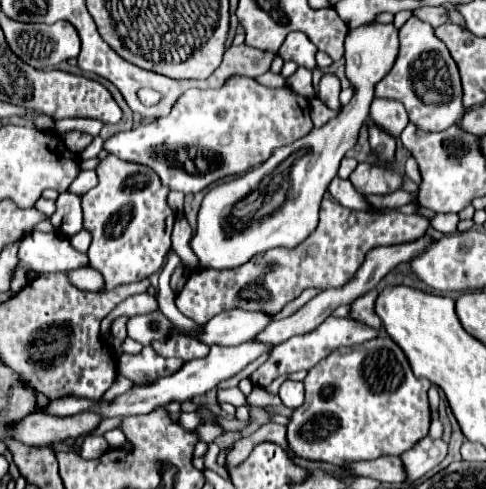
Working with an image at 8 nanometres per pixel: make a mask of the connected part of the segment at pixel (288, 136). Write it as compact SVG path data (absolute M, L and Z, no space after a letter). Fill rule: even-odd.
M232 75L232 79L218 89L188 89L180 103L172 107L170 115L110 137L104 143L104 149L124 161L154 169L170 191L198 193L222 177L242 175L262 165L272 149L292 145L310 131L312 121L306 97L294 93L290 87L268 89L256 79ZM178 147L198 147L198 151L208 151L216 157L218 167L206 171L206 175L190 175L188 171L170 167L164 159L158 159L158 151L168 153Z

